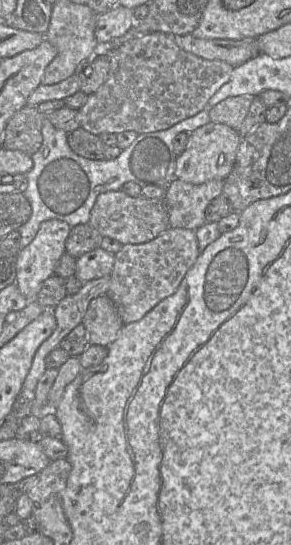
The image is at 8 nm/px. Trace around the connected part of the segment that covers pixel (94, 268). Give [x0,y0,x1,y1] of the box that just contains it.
[75,247,115,282]

